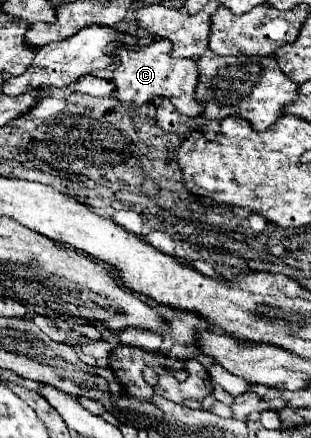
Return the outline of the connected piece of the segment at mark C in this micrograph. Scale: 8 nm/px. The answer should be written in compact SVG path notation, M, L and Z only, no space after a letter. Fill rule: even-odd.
M155 40L149 46L143 46L139 50L127 50L127 48L117 48L115 58L115 70L111 82L115 84L115 96L117 100L127 106L129 110L135 110L143 104L153 102L153 98L165 96L173 102L175 110L183 116L199 116L203 112L203 106L193 98L195 84L197 84L197 64L195 60L187 58L169 58L171 42L167 40Z

